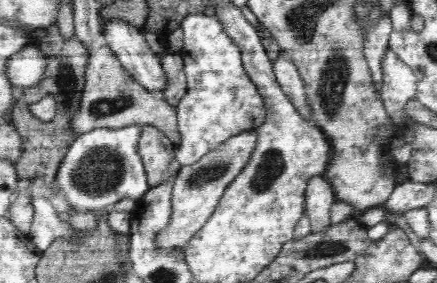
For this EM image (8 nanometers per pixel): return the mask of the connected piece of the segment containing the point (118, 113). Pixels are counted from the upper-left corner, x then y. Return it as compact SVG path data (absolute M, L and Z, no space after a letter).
M109 46L93 49L85 66L85 88L83 88L81 106L74 113L70 126L73 127L73 136L91 132L96 128L125 128L132 124L153 125L168 136L171 142L178 145L181 134L178 129L176 108L167 103L162 92L157 92L157 100L148 89L135 81L123 68L117 56Z

